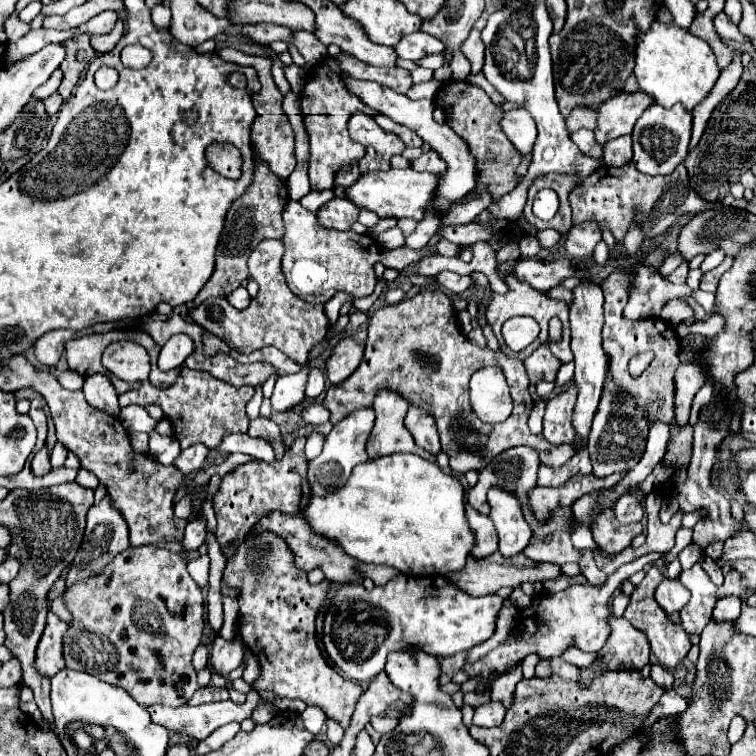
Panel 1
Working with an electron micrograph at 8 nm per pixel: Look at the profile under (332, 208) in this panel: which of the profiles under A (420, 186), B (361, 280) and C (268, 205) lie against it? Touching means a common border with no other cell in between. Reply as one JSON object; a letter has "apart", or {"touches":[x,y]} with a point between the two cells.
{"A":{"touches":[352,202]},"B":{"touches":[329,227]},"C":"apart"}

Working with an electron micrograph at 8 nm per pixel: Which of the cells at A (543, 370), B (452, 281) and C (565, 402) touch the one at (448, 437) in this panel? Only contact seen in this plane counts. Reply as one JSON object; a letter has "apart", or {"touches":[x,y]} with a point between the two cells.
{"A":{"touches":[526,372]},"B":{"touches":[447,291]},"C":{"touches":[558,443]}}

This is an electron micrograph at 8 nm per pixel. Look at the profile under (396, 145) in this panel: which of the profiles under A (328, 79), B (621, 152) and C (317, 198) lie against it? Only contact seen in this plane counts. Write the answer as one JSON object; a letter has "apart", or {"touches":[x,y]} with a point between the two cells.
{"A":{"touches":[378,126]},"B":"apart","C":"apart"}

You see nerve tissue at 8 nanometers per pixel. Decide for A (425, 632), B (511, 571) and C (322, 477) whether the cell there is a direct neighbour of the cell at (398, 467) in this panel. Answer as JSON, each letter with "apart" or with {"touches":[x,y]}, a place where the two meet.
{"A":{"touches":[422,575]},"B":{"touches":[460,570]},"C":{"touches":[344,483]}}

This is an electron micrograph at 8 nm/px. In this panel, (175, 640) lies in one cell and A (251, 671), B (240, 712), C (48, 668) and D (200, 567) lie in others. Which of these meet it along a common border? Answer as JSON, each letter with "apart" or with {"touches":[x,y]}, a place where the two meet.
{"A":"apart","B":{"touches":[166,705]},"C":{"touches":[62,646]},"D":{"touches":[191,576]}}

